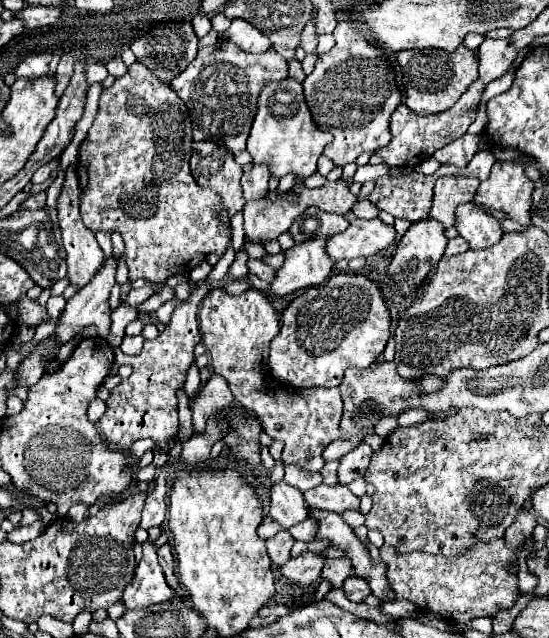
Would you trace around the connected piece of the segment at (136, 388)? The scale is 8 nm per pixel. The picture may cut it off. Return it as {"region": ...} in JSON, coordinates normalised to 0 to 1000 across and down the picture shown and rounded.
{"region":[[[355,444],[348,447],[344,466],[326,475],[311,494],[311,506],[301,513],[301,519],[279,531],[264,534],[260,550],[253,556],[233,558],[219,547],[208,553],[208,569],[217,574],[233,571],[242,575],[242,585],[231,594],[220,594],[220,600],[202,613],[195,625],[195,644],[180,657],[184,676],[191,676],[191,691],[220,707],[231,707],[250,688],[279,688],[282,704],[290,704],[301,694],[311,694],[322,679],[322,619],[319,613],[337,603],[341,578],[348,575],[355,556],[352,547],[366,534],[362,522],[362,503],[359,487],[362,475],[373,469],[373,462],[384,456],[384,447]]]}

